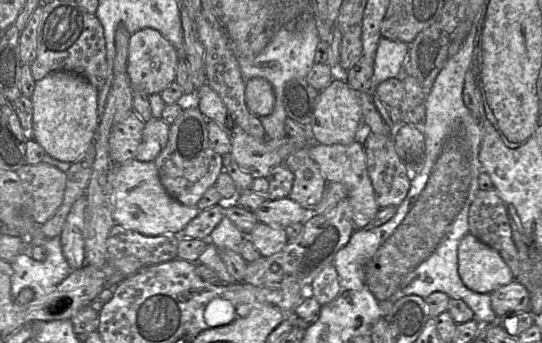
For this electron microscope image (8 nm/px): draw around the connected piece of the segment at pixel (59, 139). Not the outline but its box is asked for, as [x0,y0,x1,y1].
[30,71,98,163]

